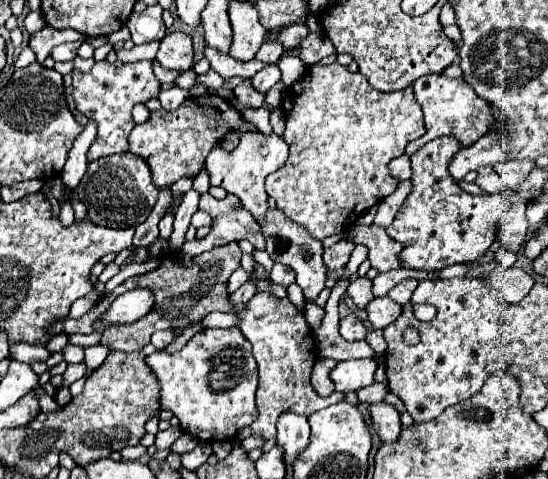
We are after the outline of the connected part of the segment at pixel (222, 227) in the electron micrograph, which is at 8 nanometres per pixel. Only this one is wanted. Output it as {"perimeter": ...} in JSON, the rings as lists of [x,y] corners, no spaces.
{"perimeter":[[[204,193],[200,197],[200,209],[216,217],[216,225],[213,225],[211,234],[202,240],[186,241],[182,246],[182,253],[196,257],[240,239],[248,239],[256,249],[264,249],[264,237],[260,235],[260,227],[254,221],[252,213],[248,213],[246,209],[234,209],[236,203],[240,203],[240,199],[232,193],[228,193],[226,199],[214,199],[210,193]]]}

